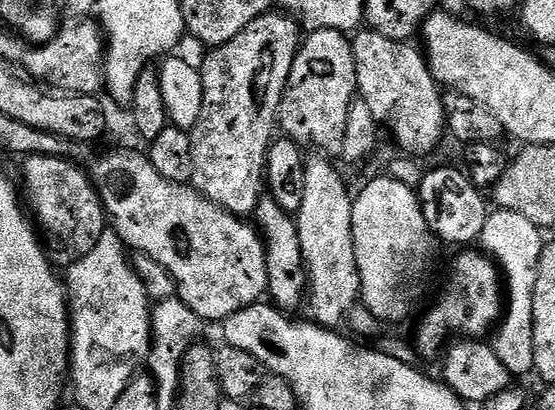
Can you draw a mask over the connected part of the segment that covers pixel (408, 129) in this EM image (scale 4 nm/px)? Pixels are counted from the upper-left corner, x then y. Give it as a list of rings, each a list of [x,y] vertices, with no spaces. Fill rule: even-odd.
[[[370,29],[360,30],[351,39],[362,102],[369,105],[369,113],[373,113],[379,124],[391,130],[403,150],[400,152],[424,157],[442,141],[443,134],[448,134],[449,116],[441,84],[432,75],[424,52],[411,46],[415,45],[381,37],[381,33]]]

